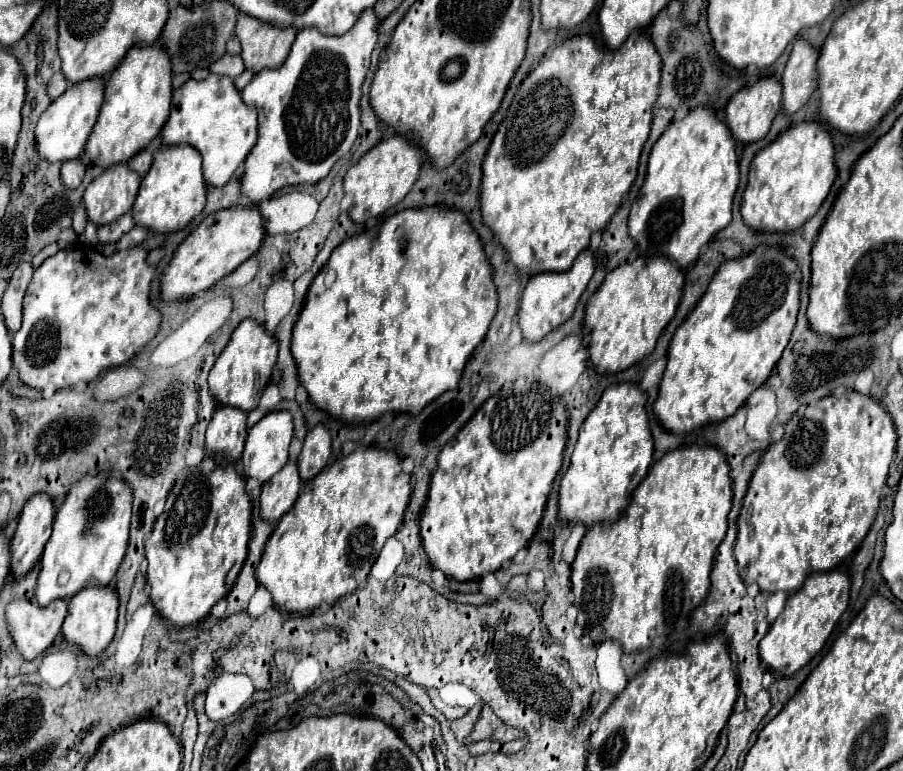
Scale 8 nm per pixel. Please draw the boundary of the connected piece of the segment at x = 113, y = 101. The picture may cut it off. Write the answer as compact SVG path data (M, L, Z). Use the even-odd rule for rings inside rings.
M134 46L116 66L106 82L104 104L98 122L88 138L84 154L98 166L112 166L132 158L154 140L170 114L172 100L172 62L162 46Z

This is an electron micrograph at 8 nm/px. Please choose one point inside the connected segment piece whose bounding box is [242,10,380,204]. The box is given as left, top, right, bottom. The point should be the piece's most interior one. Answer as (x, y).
(308, 109)

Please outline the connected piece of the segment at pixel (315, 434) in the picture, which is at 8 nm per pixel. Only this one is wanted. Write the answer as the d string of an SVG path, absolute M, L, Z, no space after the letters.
M316 424L304 440L302 452L298 456L298 468L302 480L312 480L328 462L330 458L330 432L324 424Z

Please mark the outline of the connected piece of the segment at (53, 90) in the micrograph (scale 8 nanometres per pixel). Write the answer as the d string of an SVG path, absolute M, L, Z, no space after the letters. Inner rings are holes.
M56 72L56 74L50 78L50 82L48 82L48 94L50 94L52 100L56 100L66 88L68 88L68 80L64 78L62 72Z

